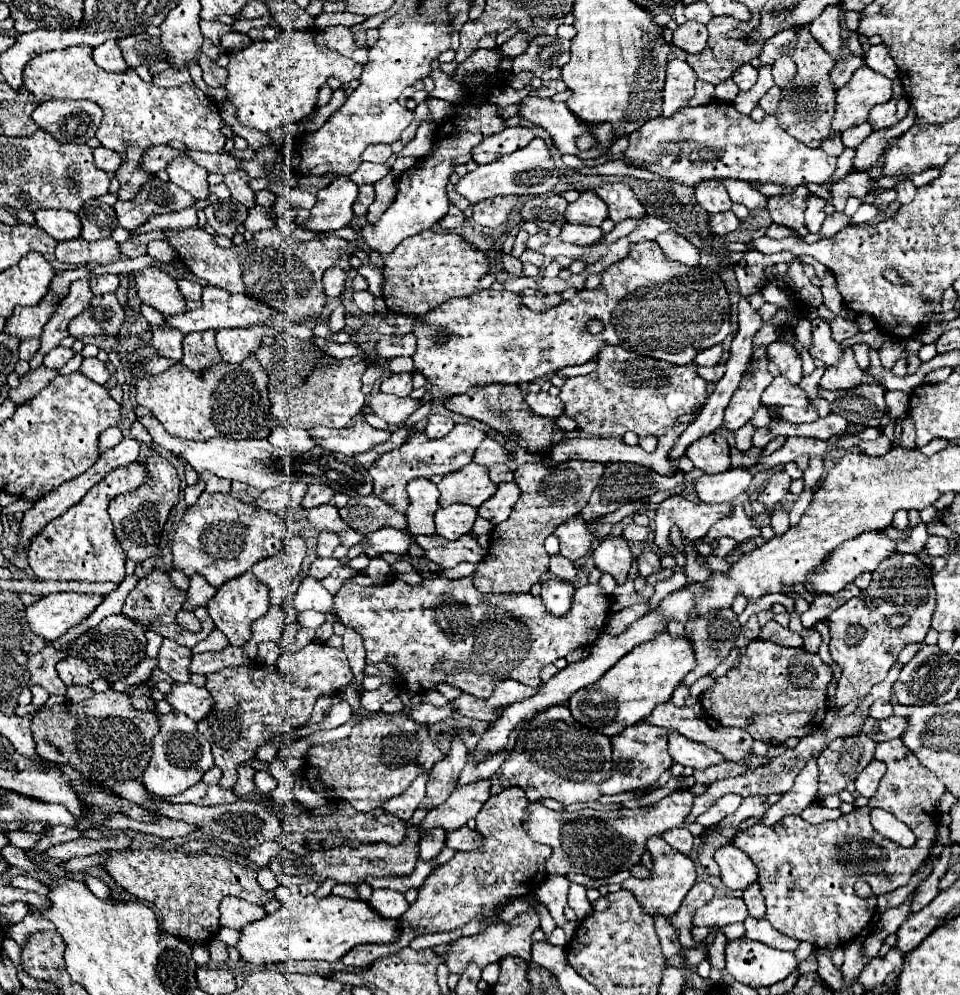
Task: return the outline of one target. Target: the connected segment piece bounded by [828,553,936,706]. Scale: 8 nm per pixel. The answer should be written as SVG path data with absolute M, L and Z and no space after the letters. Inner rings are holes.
M894 553L872 573L872 580L881 584L882 578L890 579L888 594L884 594L886 590L866 588L828 618L832 634L830 654L842 668L842 678L836 688L838 706L864 698L874 684L880 684L886 678L902 648L912 642L924 642L930 630L930 618L936 606L932 568L922 564L914 554L904 554L904 562L901 557L902 554ZM891 561L894 561L894 567Z

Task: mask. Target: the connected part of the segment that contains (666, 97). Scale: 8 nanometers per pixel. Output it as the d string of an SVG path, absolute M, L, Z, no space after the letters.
M670 60L666 66L666 84L664 84L664 92L662 92L662 116L672 116L676 110L688 106L688 100L694 96L694 82L696 82L696 74L694 70L684 62L684 60Z

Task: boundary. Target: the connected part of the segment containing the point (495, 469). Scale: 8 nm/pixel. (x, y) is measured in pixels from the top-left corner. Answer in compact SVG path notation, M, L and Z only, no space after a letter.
M494 464L494 466L488 468L488 474L490 474L490 480L492 480L494 484L514 480L514 474L512 474L512 470L510 470L508 464Z

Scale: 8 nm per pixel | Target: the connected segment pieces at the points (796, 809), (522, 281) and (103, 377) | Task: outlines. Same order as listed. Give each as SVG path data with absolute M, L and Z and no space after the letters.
M816 752L808 764L802 768L802 772L796 776L796 782L794 782L794 790L786 792L780 802L776 802L774 806L770 806L770 810L764 814L762 818L762 824L766 826L772 826L776 822L780 822L784 816L800 816L800 812L804 808L808 808L814 798L816 798L816 788L818 788L818 766L816 766L816 760L818 760L818 754Z
M522 276L522 278L512 278L512 280L508 280L504 286L506 286L510 292L522 294L522 290L526 290L526 288L534 288L534 290L536 290L536 280Z
M84 358L82 366L80 366L80 372L82 372L86 378L90 378L90 380L94 380L96 384L102 384L102 386L110 380L110 372L106 370L106 366L104 366L98 358Z

